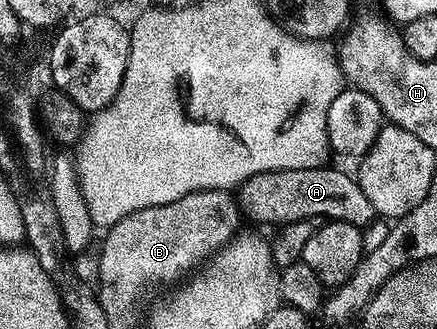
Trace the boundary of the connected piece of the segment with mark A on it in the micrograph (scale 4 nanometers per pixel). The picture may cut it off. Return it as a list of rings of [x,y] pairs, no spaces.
[[[334,165],[257,173],[237,189],[239,210],[259,223],[287,223],[302,219],[348,223],[360,229],[375,222],[377,216],[358,178]]]

